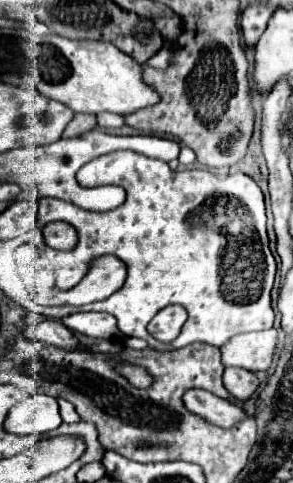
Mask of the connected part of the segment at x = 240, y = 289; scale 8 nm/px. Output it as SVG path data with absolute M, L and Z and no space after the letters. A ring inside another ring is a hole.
M112 151L112 153L106 153L102 157L98 157L82 168L76 174L77 181L83 187L92 188L100 185L118 185L124 188L126 191L126 203L122 203L118 209L112 209L112 211L106 211L106 213L88 213L84 209L74 209L72 203L66 203L66 201L58 201L58 199L50 197L40 197L40 193L37 193L36 204L36 221L32 225L32 229L26 229L24 235L16 237L20 239L20 269L24 269L24 265L28 263L48 263L48 259L54 259L54 273L56 273L56 287L60 290L71 289L76 286L84 277L84 271L88 269L88 263L92 257L100 257L100 255L116 255L120 257L124 263L126 263L126 269L128 269L128 277L126 277L126 283L120 291L116 291L114 295L110 295L110 299L104 299L100 303L92 303L92 305L86 305L86 307L72 307L72 305L58 305L57 307L38 307L39 313L47 318L62 319L64 315L70 315L70 313L76 313L76 311L104 311L104 313L110 313L117 319L118 329L125 337L142 337L148 341L150 347L154 349L162 349L162 351L170 351L170 349L180 349L188 343L208 343L208 345L214 345L214 347L220 347L222 343L226 343L232 335L238 335L238 333L246 333L246 331L262 331L262 329L272 329L272 323L274 323L274 311L270 307L270 289L272 289L272 283L274 283L274 273L276 273L276 263L274 263L274 257L270 253L270 247L268 247L268 235L266 235L266 211L264 211L264 193L260 191L260 187L256 185L256 181L252 177L248 177L246 173L242 171L236 171L232 175L226 175L226 177L218 177L214 175L212 171L206 171L206 169L184 169L184 171L172 171L168 167L168 163L164 161L158 161L158 159L150 159L150 157L144 157L140 153L134 153L134 151ZM56 219L62 219L62 221L68 221L72 223L76 229L78 229L78 245L76 249L72 251L56 251L48 247L48 249L42 249L42 255L40 255L40 249L36 249L36 239L32 241L34 233L36 237L40 235L42 237L42 225L48 223L48 221L56 221ZM172 303L178 303L182 305L186 311L188 311L188 319L180 331L180 335L172 341L172 343L162 343L158 339L154 339L148 331L146 331L146 325L150 323L150 319L166 305L172 305Z

